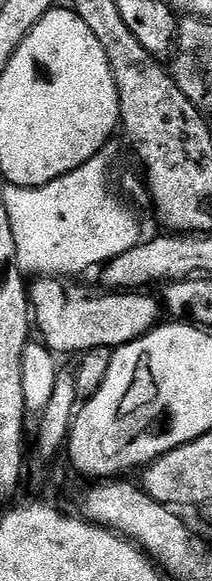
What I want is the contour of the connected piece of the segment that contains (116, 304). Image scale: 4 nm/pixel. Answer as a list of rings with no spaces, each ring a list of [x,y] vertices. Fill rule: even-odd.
[[[45,276],[36,279],[29,288],[33,324],[40,332],[42,343],[52,352],[82,354],[90,348],[117,349],[133,342],[160,323],[161,304],[158,299],[143,296],[139,290],[107,290],[104,296],[91,296],[87,288],[78,288],[75,282]]]

